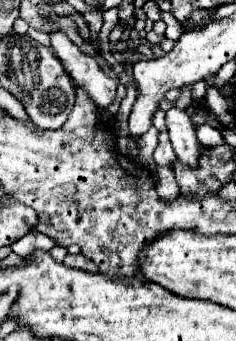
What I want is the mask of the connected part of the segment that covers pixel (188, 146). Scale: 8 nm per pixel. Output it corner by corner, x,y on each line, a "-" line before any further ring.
170,108
166,112
166,128
168,128
170,142
174,146
174,152
176,152
178,160
182,164
190,166
192,170
198,170
202,144
196,138
194,124
190,122
188,114
178,110
178,108

